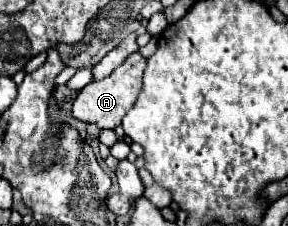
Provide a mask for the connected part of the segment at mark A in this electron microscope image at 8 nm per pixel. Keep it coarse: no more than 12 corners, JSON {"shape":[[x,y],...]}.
{"shape":[[129,54],[73,102],[77,120],[119,126],[141,92],[147,60]]}

